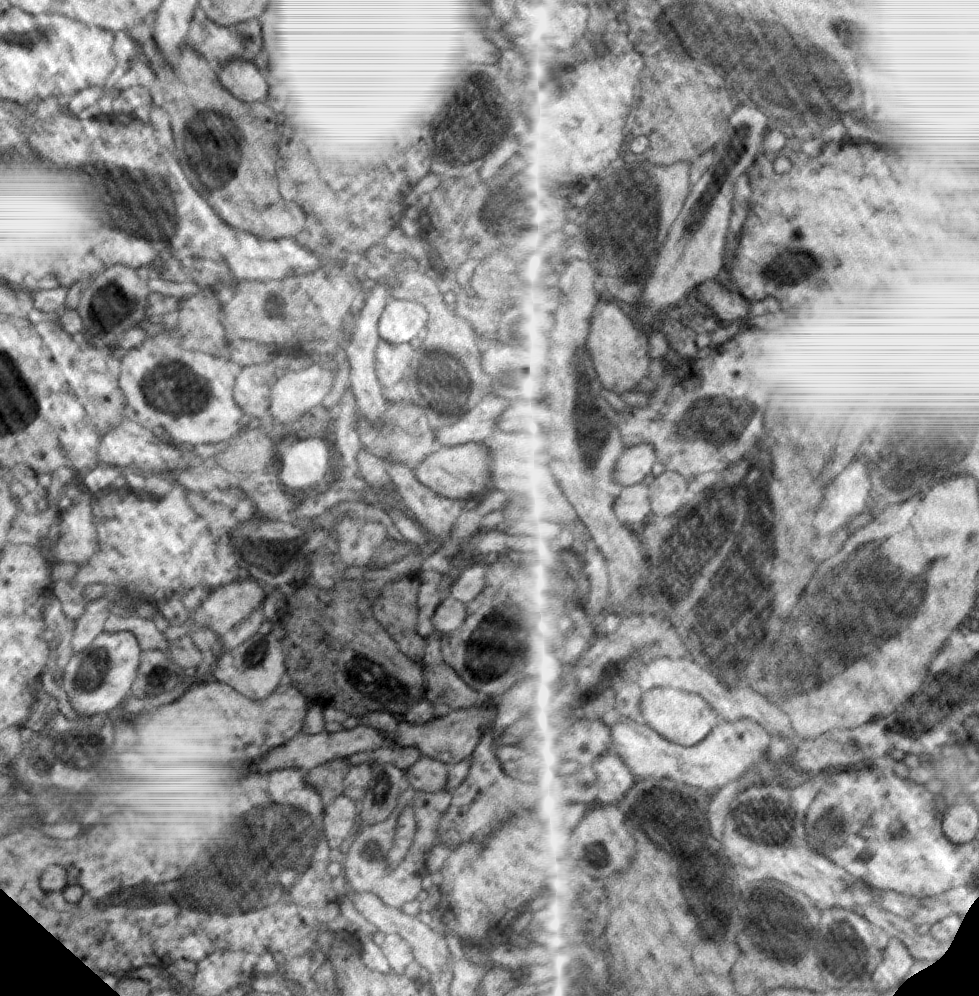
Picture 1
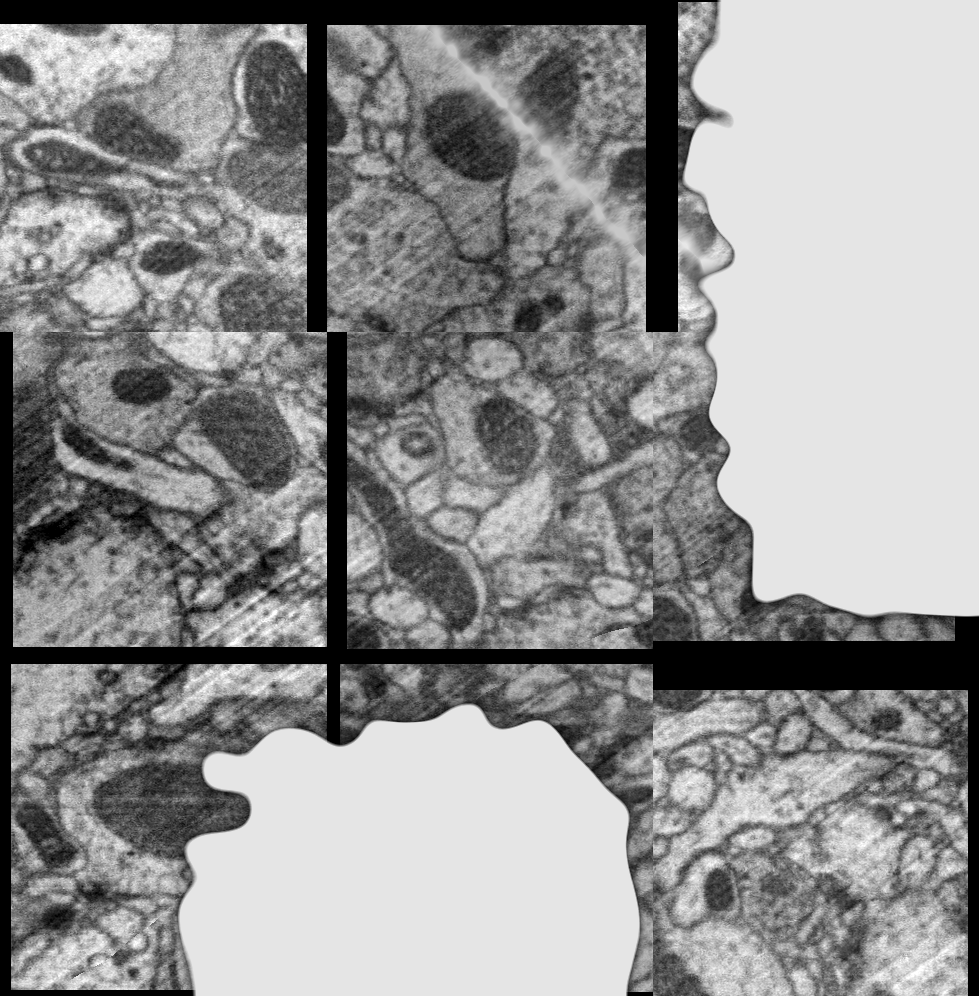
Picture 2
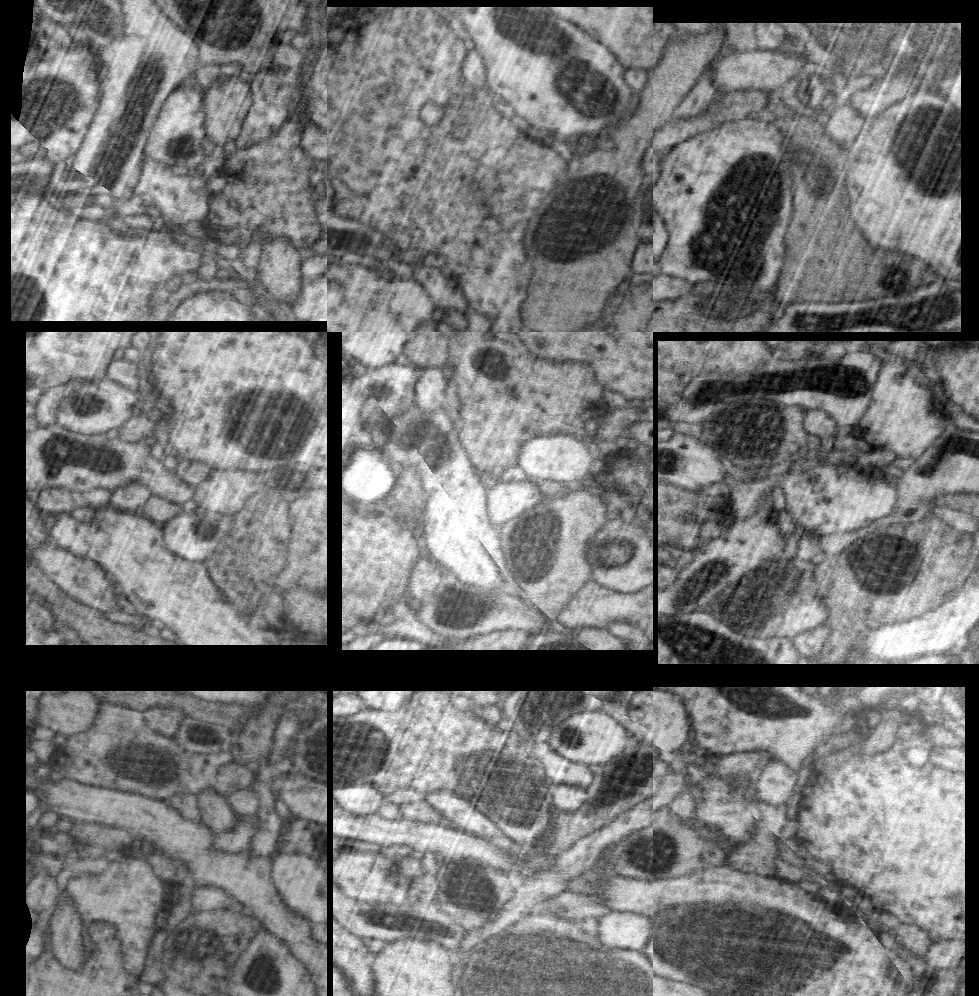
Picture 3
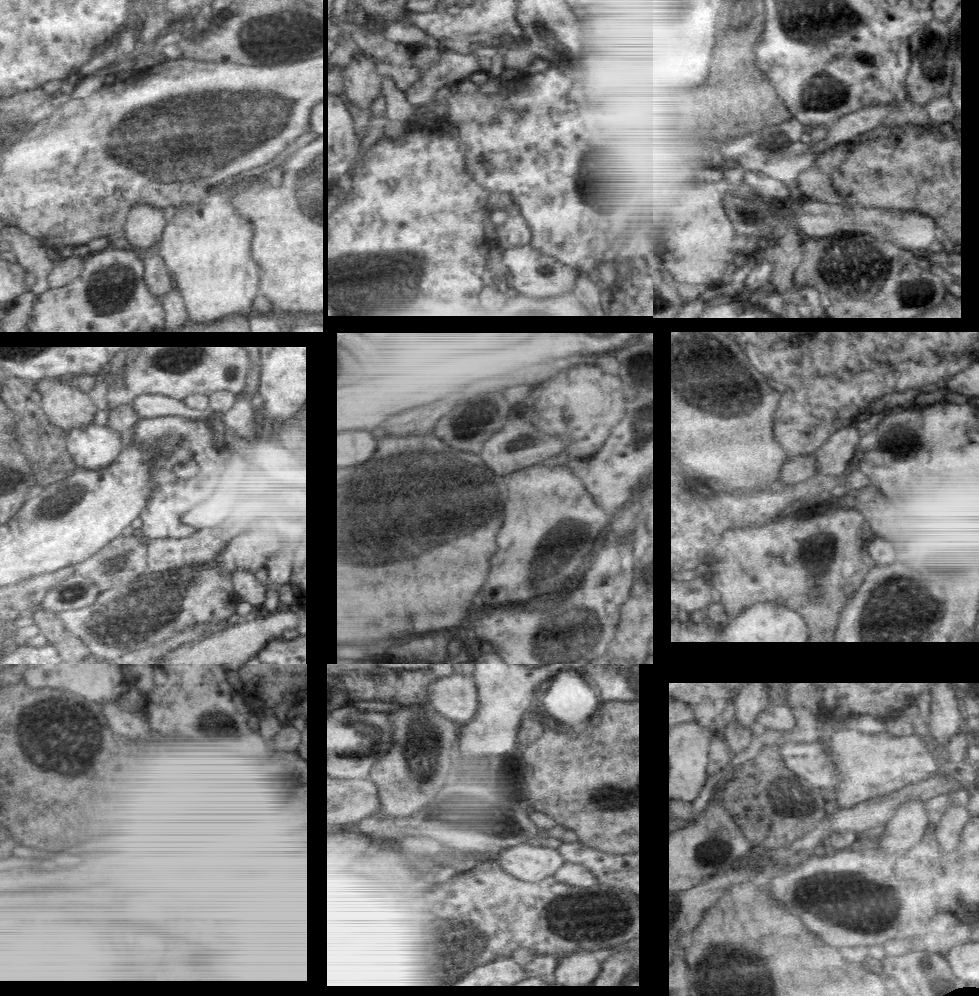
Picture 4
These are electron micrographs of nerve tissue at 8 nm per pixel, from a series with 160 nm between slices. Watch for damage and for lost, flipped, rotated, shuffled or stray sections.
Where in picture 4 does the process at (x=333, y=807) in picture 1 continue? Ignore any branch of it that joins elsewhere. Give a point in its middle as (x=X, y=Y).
(x=252, y=549)

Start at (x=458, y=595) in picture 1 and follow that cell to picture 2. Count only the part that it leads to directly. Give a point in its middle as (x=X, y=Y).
(x=613, y=592)

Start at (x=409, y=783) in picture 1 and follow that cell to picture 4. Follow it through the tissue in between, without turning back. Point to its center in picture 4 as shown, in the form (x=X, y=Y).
(x=751, y=702)

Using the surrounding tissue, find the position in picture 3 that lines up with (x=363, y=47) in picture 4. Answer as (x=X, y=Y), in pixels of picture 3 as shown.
(x=276, y=204)

